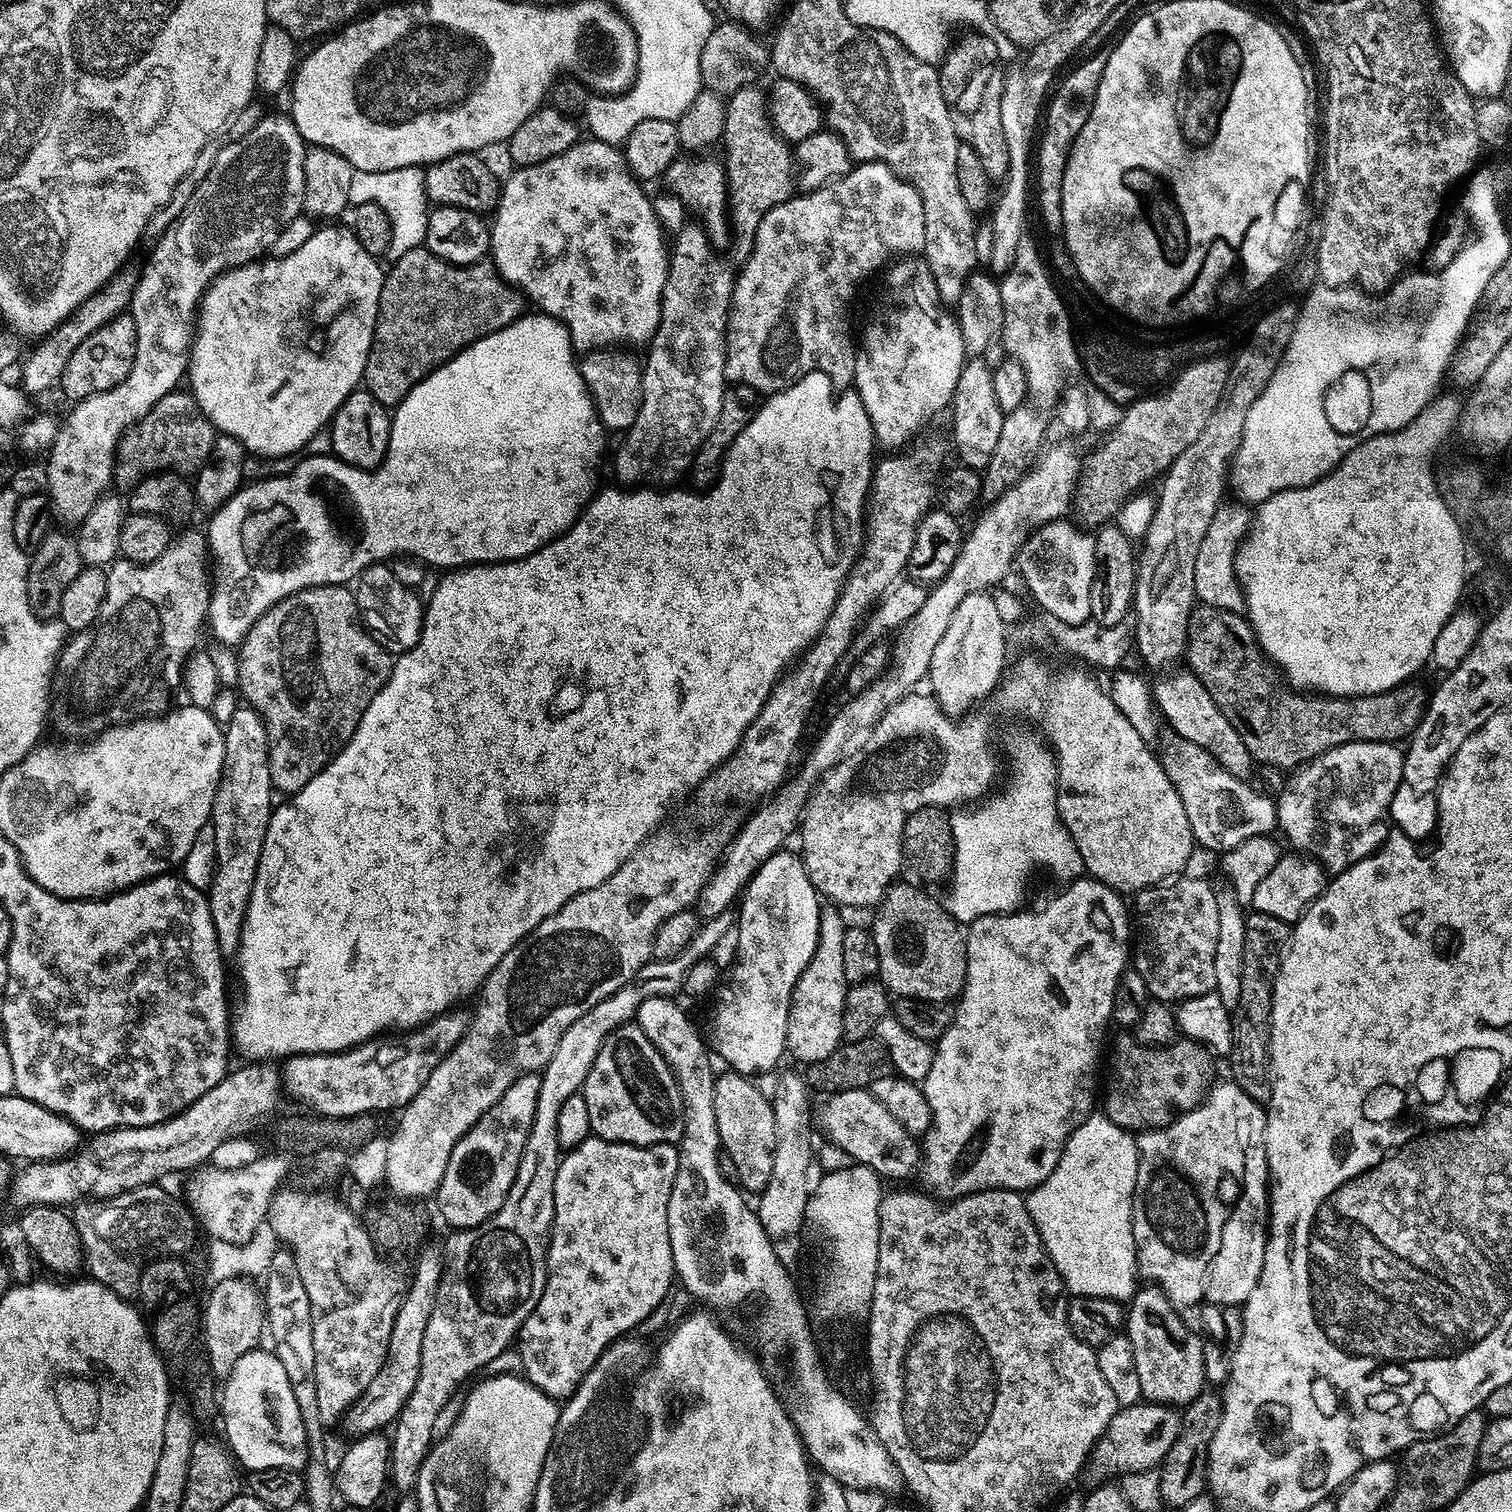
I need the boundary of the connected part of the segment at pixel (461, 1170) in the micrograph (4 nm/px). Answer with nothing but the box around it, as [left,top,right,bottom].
[434,1075,539,1229]

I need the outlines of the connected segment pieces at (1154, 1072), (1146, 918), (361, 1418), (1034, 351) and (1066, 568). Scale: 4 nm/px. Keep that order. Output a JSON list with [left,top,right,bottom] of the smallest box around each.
[[1102,1034,1214,1134],[1132,877,1218,1004],[342,1250,442,1438],[999,242,1078,396],[1016,520,1096,625]]

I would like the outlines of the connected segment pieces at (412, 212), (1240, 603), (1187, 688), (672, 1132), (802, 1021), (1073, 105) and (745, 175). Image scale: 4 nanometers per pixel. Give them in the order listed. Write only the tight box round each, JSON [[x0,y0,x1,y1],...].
[[349,167,430,258],[1194,502,1251,615],[1154,670,1254,781],[582,1026,684,1148],[786,906,850,1066],[1034,46,1112,236],[722,88,794,266]]

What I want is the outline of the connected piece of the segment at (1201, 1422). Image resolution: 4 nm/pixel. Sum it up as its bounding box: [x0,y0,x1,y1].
[1158,1390,1224,1510]

